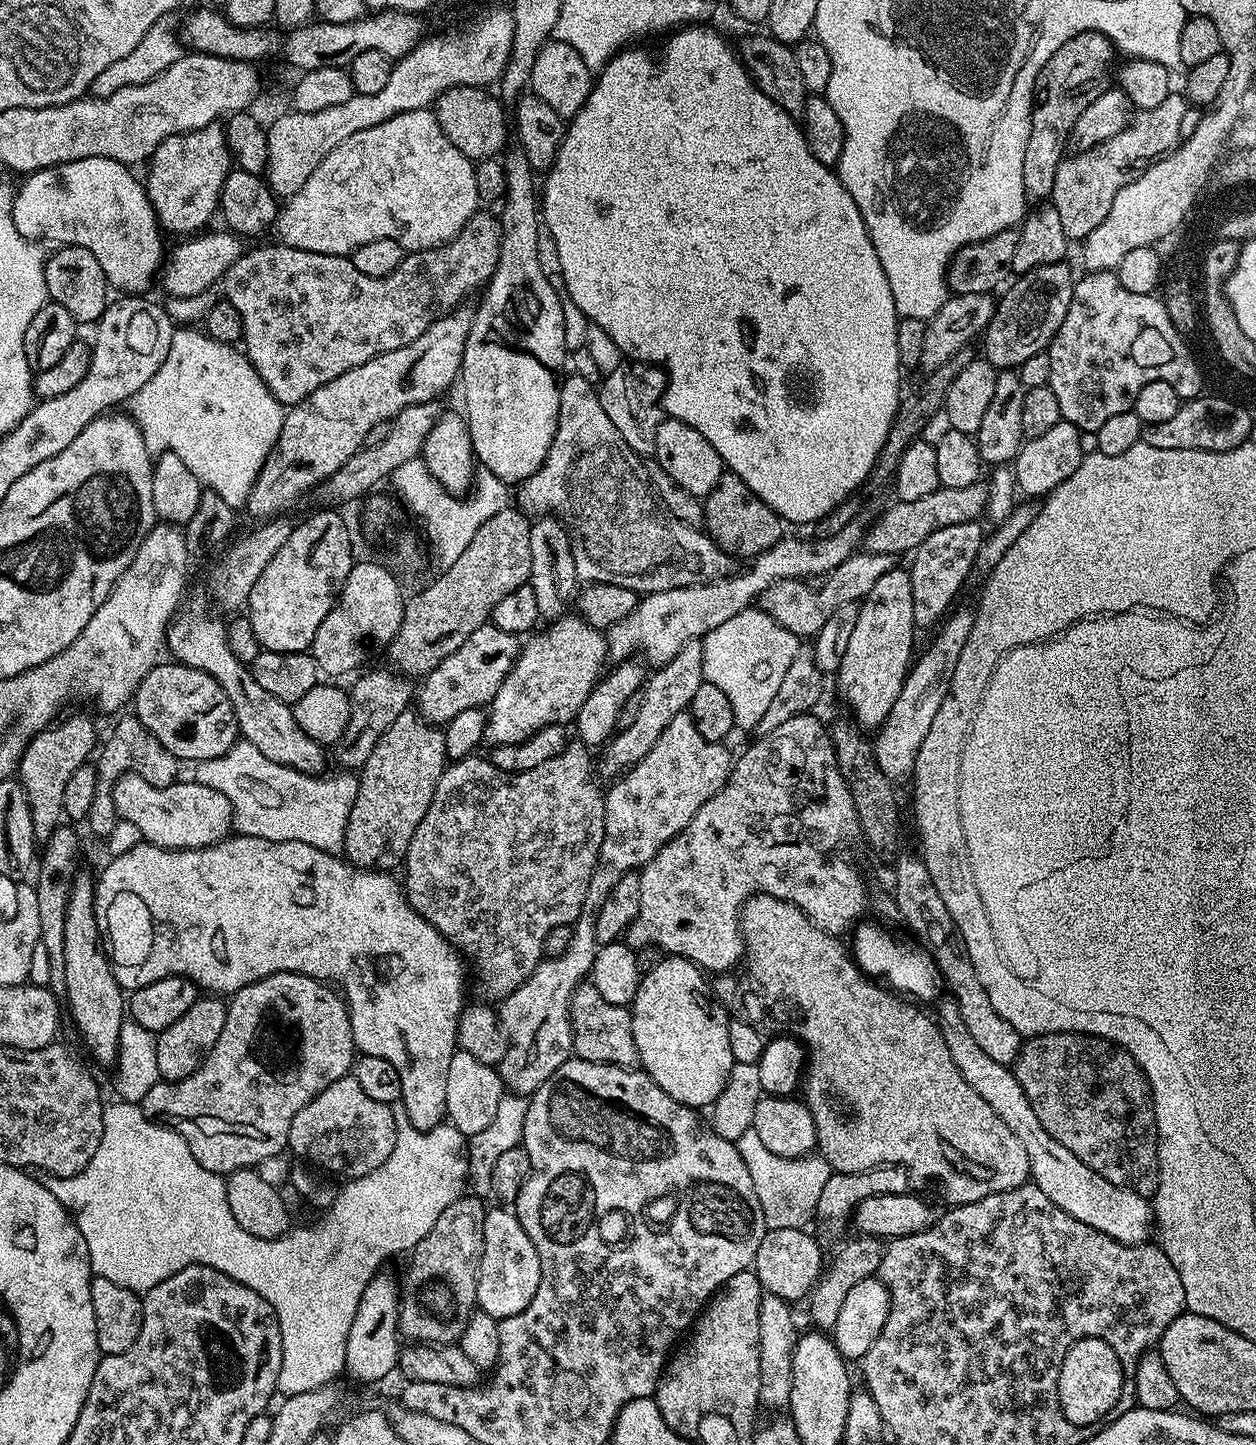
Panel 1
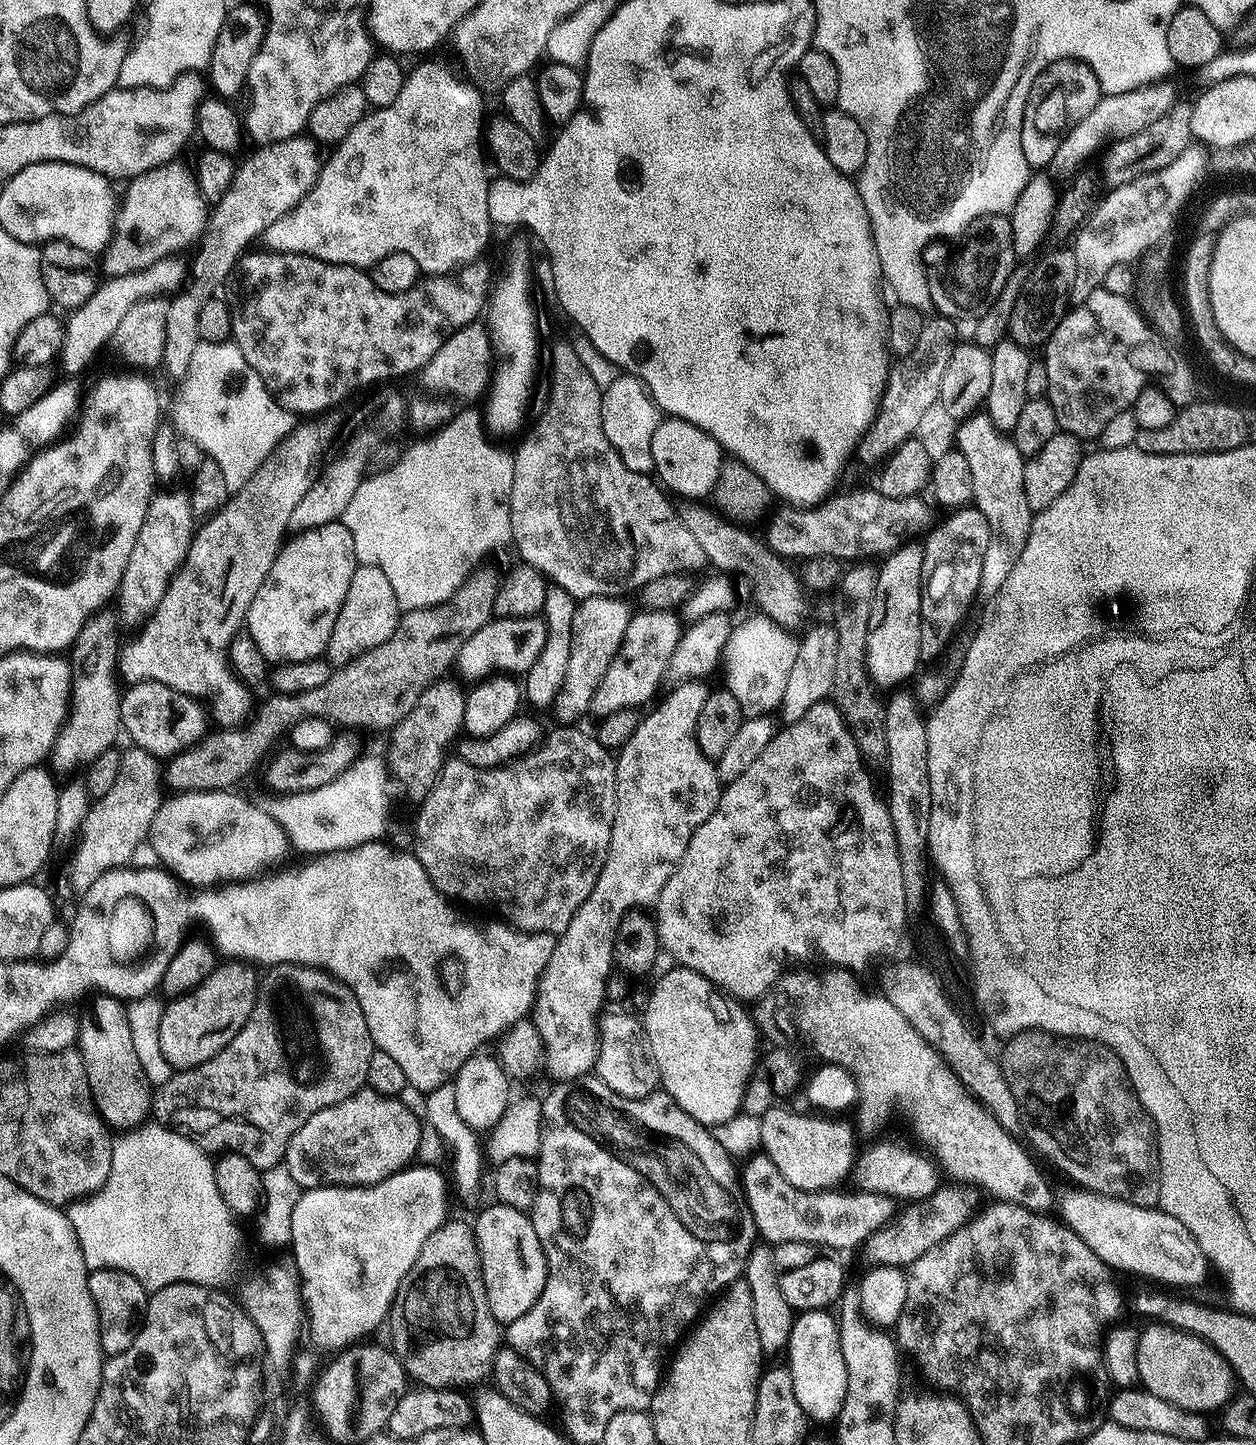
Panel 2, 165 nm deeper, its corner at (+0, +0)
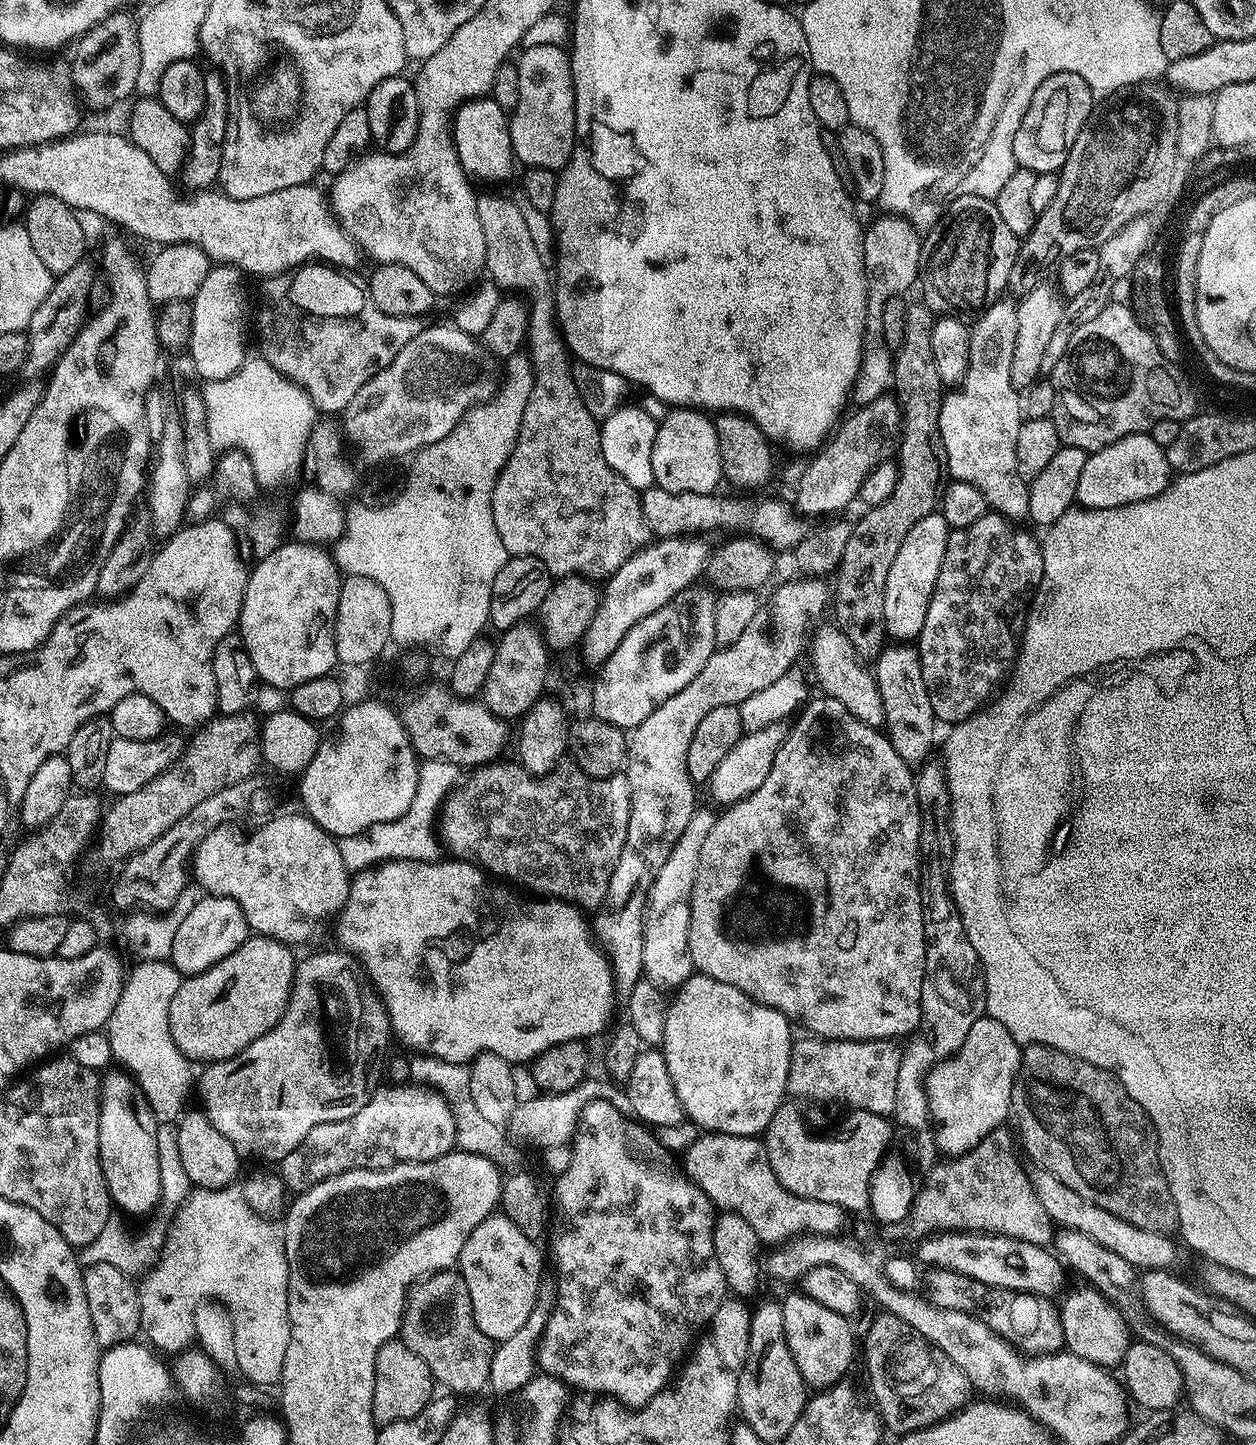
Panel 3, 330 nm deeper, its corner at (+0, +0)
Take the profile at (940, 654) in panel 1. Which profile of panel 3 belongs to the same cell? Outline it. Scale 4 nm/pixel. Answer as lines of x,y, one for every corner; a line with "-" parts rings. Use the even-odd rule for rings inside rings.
1001,298
971,325
968,341
968,369
962,383
940,401
940,437
944,447
946,472
952,480
970,482
978,494
982,494
989,509
1007,516
1013,522
1019,522
1028,516
1028,485
1018,474
1018,458
1014,454
1014,446
1021,426
1018,410
1019,391
1010,382
1010,358
1014,350
1014,334
1016,333
1016,304

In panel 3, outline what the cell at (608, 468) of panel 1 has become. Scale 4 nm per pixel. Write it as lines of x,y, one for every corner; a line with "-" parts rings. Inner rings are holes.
480,194
476,197
476,205
478,206
478,223
482,225
482,238
486,238
484,267
487,275
492,275
489,276
491,283
495,284
497,289
500,290
509,288
512,291
509,293
519,294
526,301
526,309
528,311
526,355
532,361
532,389
530,390
530,398
526,402
526,410
522,414
516,445
506,462
506,466
500,471
500,476
496,480
494,494
492,495
492,513
494,514
494,526
498,526
498,538
502,538
502,546
506,546
509,557
533,556
538,558
538,562
542,562
546,566
548,573
554,578
583,576
586,580
603,582
608,577
613,576
635,552
640,551
641,548
647,548
653,539
652,531
648,529
648,523
642,514
640,492
632,488
630,482
626,482
626,478
622,478
617,472
610,470
610,466
602,454
600,424
590,414
590,410
586,410
584,400
580,396
580,386
577,384
574,375
574,364
570,359
568,345
564,343
564,338
560,334
560,325
556,322
556,297
554,295
553,277
550,275
550,270
546,266
542,266
541,259
538,258
537,247
533,245
533,239
530,238
529,228
525,225
525,219
522,218
517,201
515,199
507,200
504,196
484,196
484,194

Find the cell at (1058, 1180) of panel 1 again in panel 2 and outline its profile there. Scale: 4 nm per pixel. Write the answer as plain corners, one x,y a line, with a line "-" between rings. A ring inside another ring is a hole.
1087,1190
1078,1194
1080,1195
1072,1192
1061,1200
1059,1197
1058,1210
1060,1208
1064,1214
1063,1221
1080,1236
1090,1250
1094,1250
1094,1254
1098,1254
1098,1258
1109,1268
1117,1273
1129,1272
1132,1276
1145,1276
1146,1279
1157,1280
1160,1284
1173,1284
1176,1288
1196,1288
1207,1278
1210,1259
1195,1240
1194,1234
1178,1219
1161,1211
1159,1207
1134,1206
1109,1196
1097,1196
1095,1192

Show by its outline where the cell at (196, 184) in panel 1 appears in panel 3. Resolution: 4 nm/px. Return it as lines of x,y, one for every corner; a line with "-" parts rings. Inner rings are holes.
82,259
78,262
78,266
70,266
70,270
55,277
50,294
46,294
42,306
34,310
34,318
30,318
26,329
28,357
22,369
25,377
36,378
41,375
39,372
47,373
55,368
64,351
71,346
74,338
89,319
88,295
92,292
96,272
88,263
87,259

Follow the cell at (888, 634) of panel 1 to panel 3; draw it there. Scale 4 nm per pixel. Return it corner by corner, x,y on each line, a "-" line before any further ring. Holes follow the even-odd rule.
934,511
926,514
926,518
922,518
922,522
915,524
910,534
902,538
898,555
894,557
894,562
890,562
890,574
886,574
884,630
893,641
912,642
919,637
938,582
938,570
942,570
942,558
946,558
949,531
946,518
939,511

